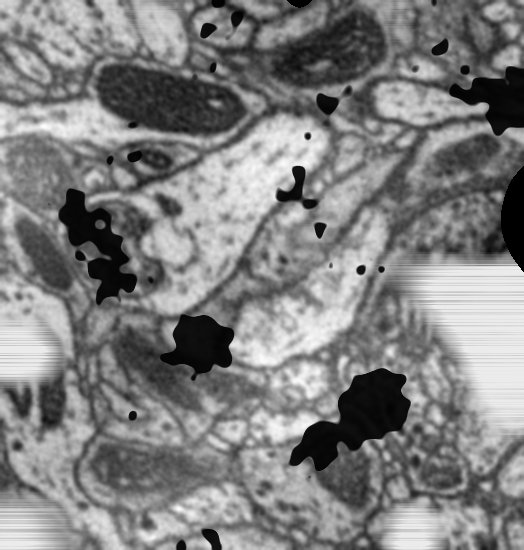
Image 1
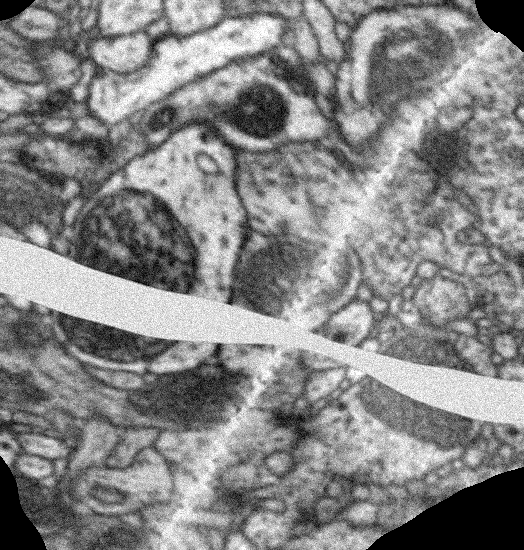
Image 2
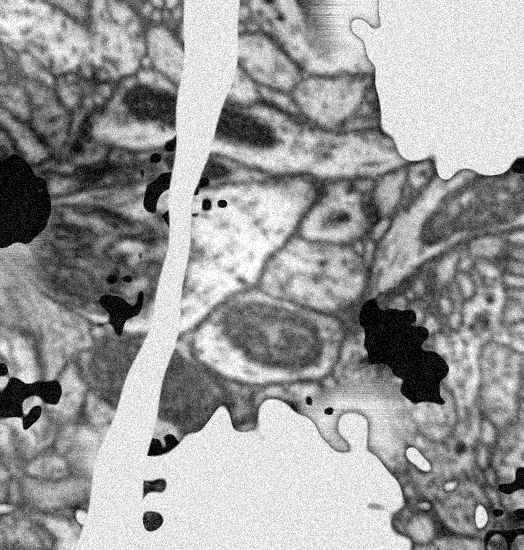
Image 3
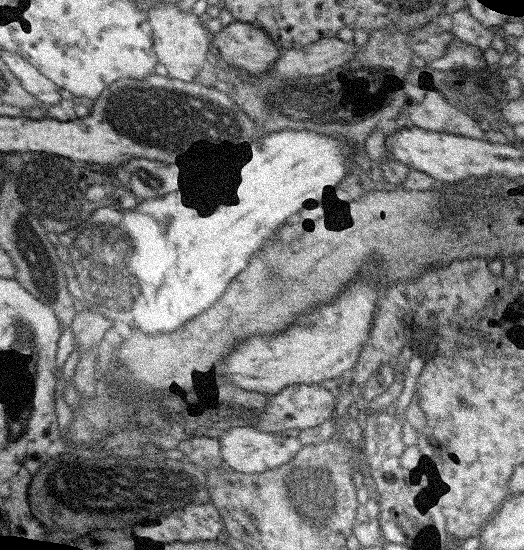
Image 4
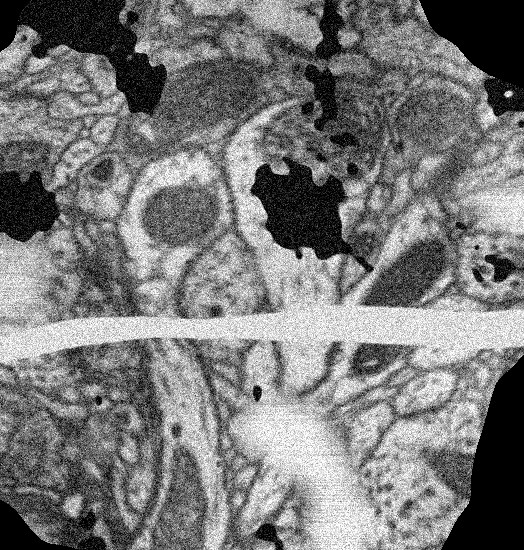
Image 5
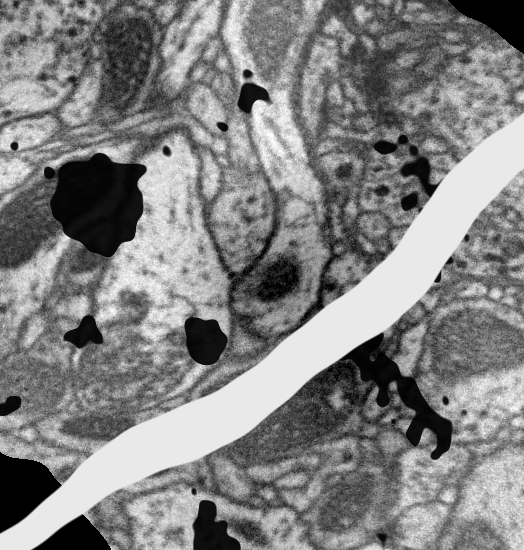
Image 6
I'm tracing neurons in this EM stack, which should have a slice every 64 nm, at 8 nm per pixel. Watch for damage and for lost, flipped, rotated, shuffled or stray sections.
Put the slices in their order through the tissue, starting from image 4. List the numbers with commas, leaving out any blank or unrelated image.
4, 1, 6, 5, 3, 2

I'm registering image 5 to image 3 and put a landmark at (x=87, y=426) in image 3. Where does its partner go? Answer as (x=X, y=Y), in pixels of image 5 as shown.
(x=188, y=34)

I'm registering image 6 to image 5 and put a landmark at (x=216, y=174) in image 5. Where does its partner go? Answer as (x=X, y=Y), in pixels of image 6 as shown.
(x=242, y=324)

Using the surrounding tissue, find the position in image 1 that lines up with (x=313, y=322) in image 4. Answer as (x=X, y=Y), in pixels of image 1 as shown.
(x=306, y=291)

